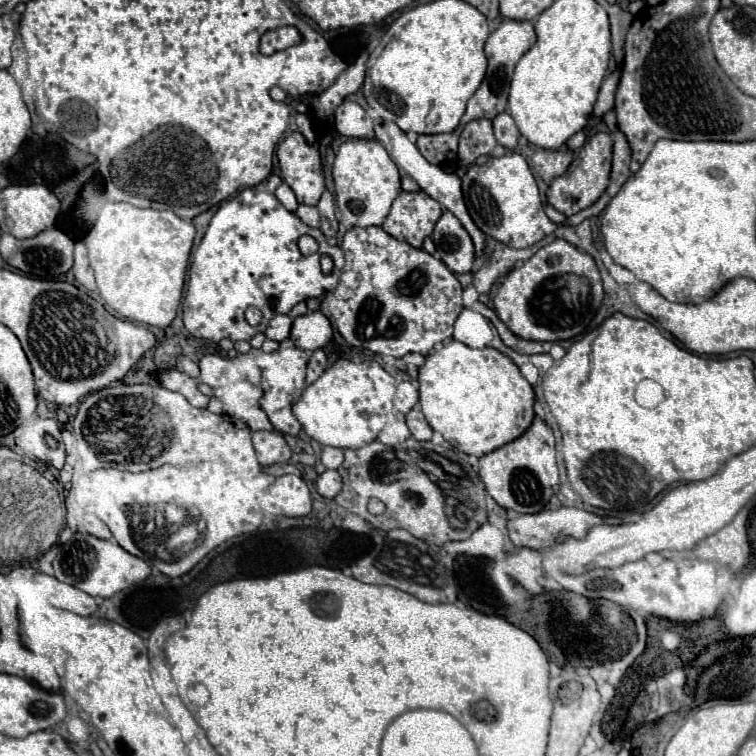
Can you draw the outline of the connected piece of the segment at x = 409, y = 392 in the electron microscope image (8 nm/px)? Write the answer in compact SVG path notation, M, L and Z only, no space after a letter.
M399 382L397 386L397 392L395 392L395 398L393 398L393 404L395 404L395 410L407 414L409 410L413 410L419 402L419 390L415 388L415 384L411 382Z

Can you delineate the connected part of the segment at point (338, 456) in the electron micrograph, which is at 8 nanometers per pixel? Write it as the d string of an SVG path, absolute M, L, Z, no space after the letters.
M325 446L323 452L321 452L321 462L323 462L325 468L339 468L341 462L343 462L343 450Z

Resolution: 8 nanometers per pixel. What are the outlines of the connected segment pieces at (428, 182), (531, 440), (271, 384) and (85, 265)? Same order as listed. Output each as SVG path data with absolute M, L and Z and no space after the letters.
M389 126L389 134L391 134L391 138L393 138L393 152L391 152L393 162L395 162L407 176L411 176L411 178L421 186L421 190L423 190L425 194L429 194L429 196L431 196L433 200L437 200L445 210L449 210L449 212L453 212L453 214L457 216L457 220L463 224L463 228L469 232L469 236L471 236L471 240L473 240L473 244L475 244L475 254L477 254L477 256L483 256L485 250L487 250L485 234L475 226L475 222L471 220L471 216L469 216L469 212L467 212L467 206L465 206L465 202L463 202L463 192L461 192L461 180L457 178L457 174L447 174L447 172L443 172L439 166L429 164L429 162L421 156L421 152L417 150L417 146L411 144L411 142L407 140L405 132L401 132L397 126Z
M535 418L523 436L479 458L479 476L489 496L501 508L517 514L537 514L559 490L559 468L555 454L555 436L551 428L541 418Z
M283 344L279 346L277 352L265 354L265 352L257 352L255 354L255 364L261 368L263 378L261 378L261 388L263 388L263 398L261 398L261 408L267 412L271 424L275 426L275 430L283 432L283 434L293 434L297 436L301 430L299 420L293 416L293 402L297 400L297 390L305 388L305 368L307 368L307 360L309 360L309 352L291 346L291 344Z
M83 242L75 244L75 264L73 264L73 274L79 284L83 284L87 290L95 290L95 278L93 270L87 260L87 248Z

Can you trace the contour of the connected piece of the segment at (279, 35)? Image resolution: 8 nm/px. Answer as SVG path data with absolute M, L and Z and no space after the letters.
M277 28L277 30L269 30L261 36L261 52L263 54L273 54L285 48L285 28Z

